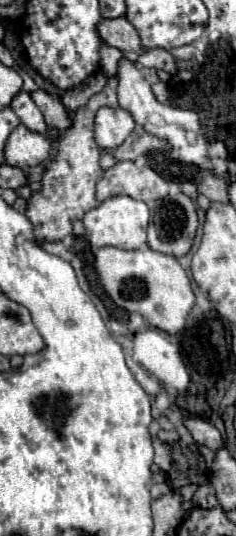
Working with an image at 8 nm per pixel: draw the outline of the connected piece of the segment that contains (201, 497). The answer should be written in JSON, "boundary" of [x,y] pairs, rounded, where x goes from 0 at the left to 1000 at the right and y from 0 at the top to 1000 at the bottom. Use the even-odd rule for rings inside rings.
{"boundary":[[[894,901],[852,905],[852,909],[826,916],[818,935],[826,935],[843,946],[919,946],[919,942],[928,942],[919,924],[903,920],[903,905],[894,905]]]}

